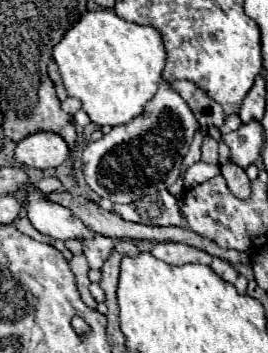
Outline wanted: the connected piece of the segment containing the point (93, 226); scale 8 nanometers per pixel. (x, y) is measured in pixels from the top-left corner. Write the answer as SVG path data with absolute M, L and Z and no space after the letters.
M52 192L46 194L46 198L50 202L56 202L64 208L68 208L76 218L80 218L92 232L108 236L108 238L132 238L132 240L150 240L150 242L162 242L162 240L172 240L172 242L190 242L190 246L198 246L200 250L206 250L208 254L214 254L222 260L228 260L230 264L250 264L250 254L246 252L238 252L238 250L228 250L228 248L220 248L216 242L198 236L196 232L192 232L190 228L178 228L178 226L168 226L168 228L156 228L156 226L146 226L146 224L134 224L128 220L122 220L118 214L114 212L106 212L102 210L98 204L94 204L92 200L84 198L84 196L72 196L68 192Z

